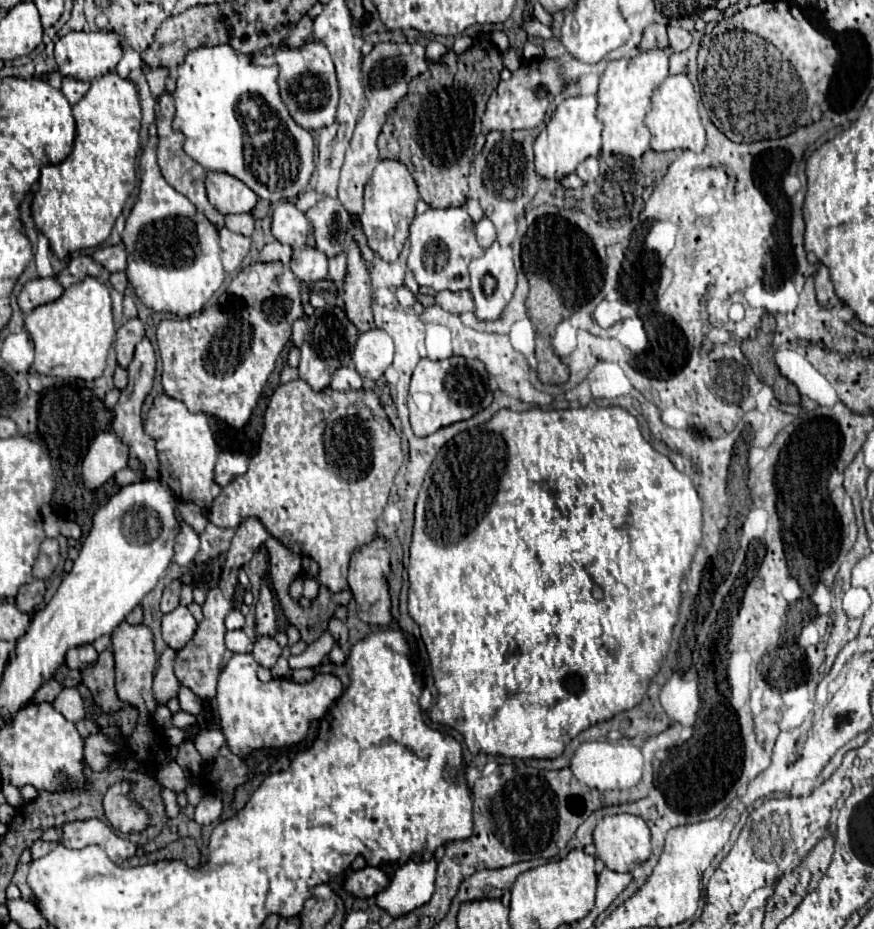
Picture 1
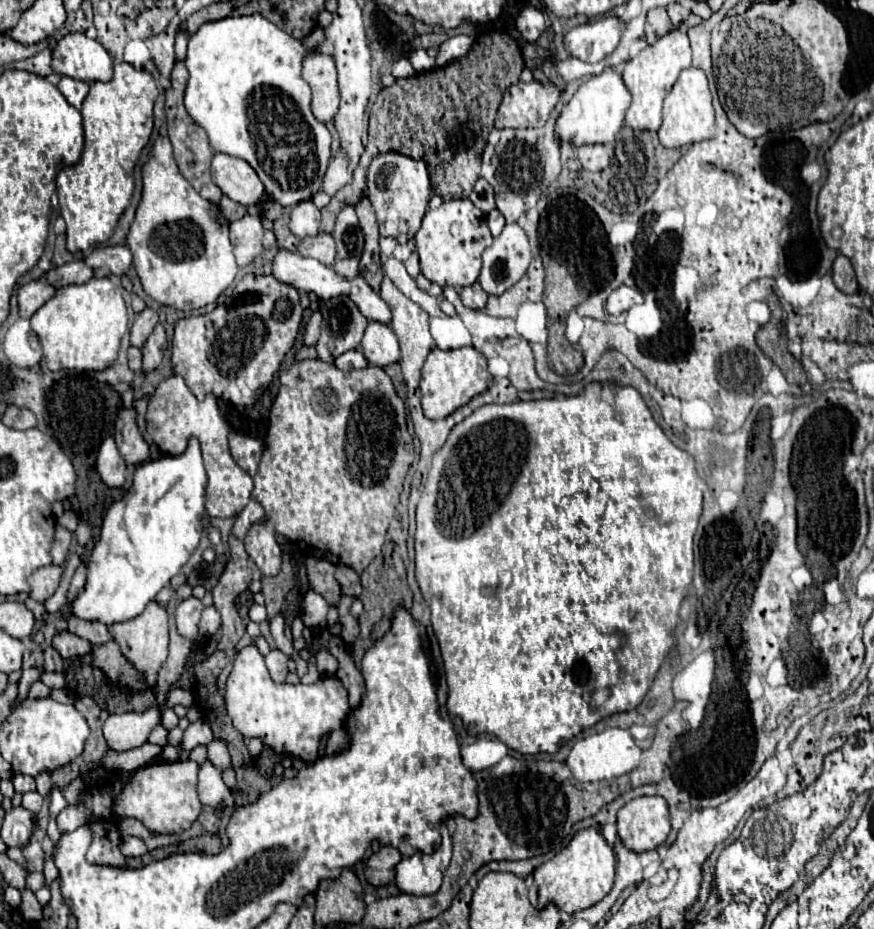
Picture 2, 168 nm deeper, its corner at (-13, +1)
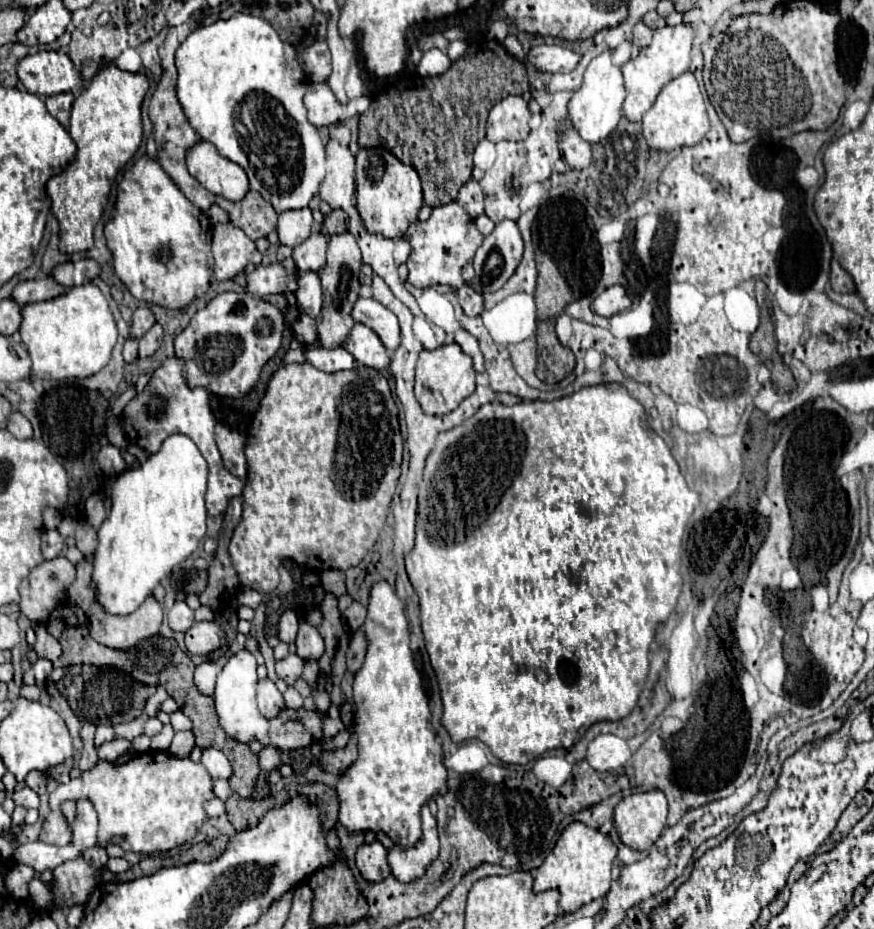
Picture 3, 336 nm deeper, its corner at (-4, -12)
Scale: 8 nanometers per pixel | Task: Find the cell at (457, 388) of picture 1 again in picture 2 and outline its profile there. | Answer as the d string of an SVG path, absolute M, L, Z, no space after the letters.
M459 347L459 349L431 349L425 365L421 369L421 403L423 411L429 419L443 419L451 415L455 409L465 405L471 397L483 393L491 385L491 375L487 371L485 357L475 347Z

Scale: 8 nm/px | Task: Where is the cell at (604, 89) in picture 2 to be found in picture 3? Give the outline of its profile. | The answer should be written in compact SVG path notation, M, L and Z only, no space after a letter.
M602 52L588 64L582 86L568 102L568 122L580 134L582 140L586 140L588 144L598 144L612 134L618 120L622 118L624 98L626 90L622 82L622 72L618 66L612 64L612 52Z

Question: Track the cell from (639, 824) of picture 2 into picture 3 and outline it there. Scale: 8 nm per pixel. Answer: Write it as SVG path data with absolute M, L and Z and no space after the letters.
M660 790L632 794L614 808L614 828L624 846L644 852L662 836L668 804Z

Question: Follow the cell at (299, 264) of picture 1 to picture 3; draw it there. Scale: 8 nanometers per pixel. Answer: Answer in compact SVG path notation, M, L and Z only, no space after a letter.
M312 232L312 236L300 246L296 246L292 252L292 260L296 268L302 272L322 270L322 266L326 266L326 242L328 242L326 236L322 236L320 232Z

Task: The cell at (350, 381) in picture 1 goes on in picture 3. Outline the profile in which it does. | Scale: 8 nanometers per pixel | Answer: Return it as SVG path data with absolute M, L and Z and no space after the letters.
M318 344L310 346L306 350L306 358L312 366L316 366L322 372L340 372L340 370L354 370L358 362L346 348L336 348L336 350L324 350Z

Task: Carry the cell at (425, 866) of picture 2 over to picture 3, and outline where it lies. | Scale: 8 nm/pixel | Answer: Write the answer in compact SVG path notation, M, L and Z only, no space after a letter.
M428 806L422 808L422 840L414 848L402 850L394 846L388 852L388 866L392 876L404 884L414 882L416 878L426 874L426 868L438 858L440 842L436 830L436 818L430 814Z

